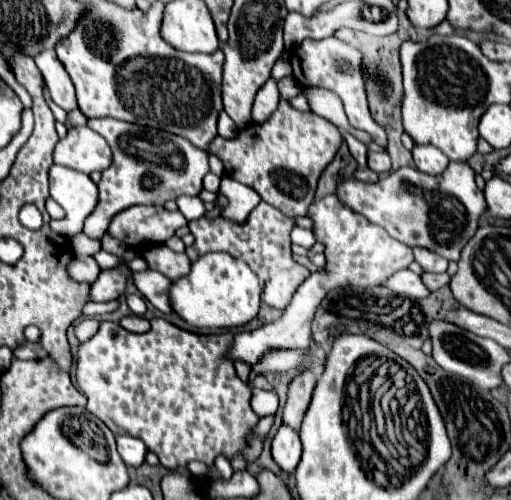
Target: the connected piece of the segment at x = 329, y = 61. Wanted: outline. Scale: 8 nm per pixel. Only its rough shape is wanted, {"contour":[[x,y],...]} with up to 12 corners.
{"contour":[[327,37],[305,39],[293,75],[343,101],[349,125],[387,145],[367,107],[361,53]]}

